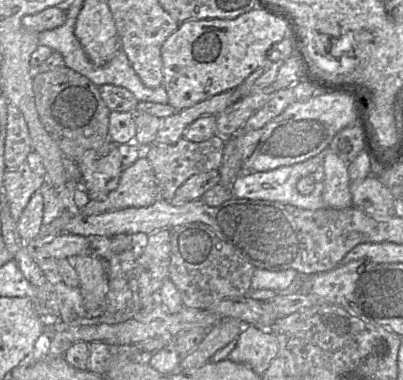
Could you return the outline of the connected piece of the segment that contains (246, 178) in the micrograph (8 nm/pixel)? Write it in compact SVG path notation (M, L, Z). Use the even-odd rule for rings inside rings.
M321 153L300 163L283 166L265 172L243 172L232 182L234 197L237 199L262 200L292 205L300 209L316 211L326 208L323 202L323 182L316 182L309 195L302 195L297 190L297 182L304 176L311 175L322 164Z

